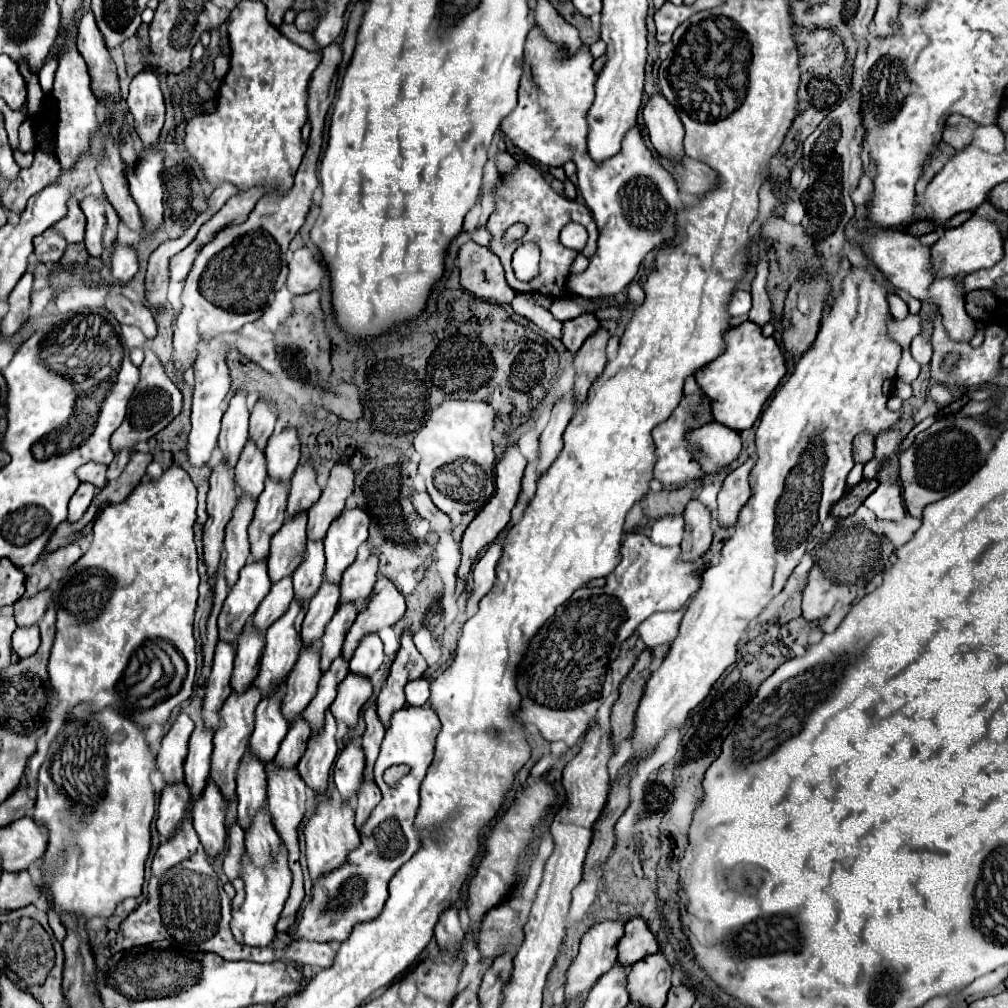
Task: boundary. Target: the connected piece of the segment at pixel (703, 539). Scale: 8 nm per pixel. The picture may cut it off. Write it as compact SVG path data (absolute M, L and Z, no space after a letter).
M690 500L684 510L684 536L682 536L682 554L684 562L698 562L712 544L712 518L704 504Z

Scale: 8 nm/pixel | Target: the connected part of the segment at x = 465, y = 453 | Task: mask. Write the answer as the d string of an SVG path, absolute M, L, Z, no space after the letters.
M448 400L438 406L426 426L414 438L414 448L422 456L418 472L426 480L432 502L442 510L478 512L494 494L496 452L490 438L496 412L488 402Z

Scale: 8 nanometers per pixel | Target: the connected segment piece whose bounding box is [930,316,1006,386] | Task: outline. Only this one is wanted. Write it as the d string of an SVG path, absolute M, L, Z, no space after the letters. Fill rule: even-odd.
M938 316L934 320L934 334L932 334L932 348L934 348L934 356L932 356L932 380L940 382L940 384L966 384L966 386L978 386L978 384L986 384L988 380L992 380L998 372L1000 372L1000 358L1002 358L1002 342L1006 338L1006 330L988 330L988 336L984 338L984 344L978 348L972 348L968 342L954 342L948 338L944 326L942 326L942 316ZM946 354L958 354L958 362L950 368L944 370L944 358Z

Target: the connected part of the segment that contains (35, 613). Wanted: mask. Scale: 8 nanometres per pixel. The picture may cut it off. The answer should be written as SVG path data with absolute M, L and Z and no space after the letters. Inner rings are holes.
M46 590L46 592L40 592L40 594L34 596L34 598L20 598L20 600L14 604L16 624L18 624L20 628L24 628L24 626L34 626L34 624L44 616L50 596L52 596L52 592Z

